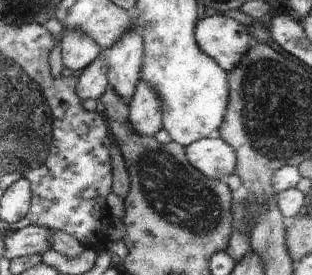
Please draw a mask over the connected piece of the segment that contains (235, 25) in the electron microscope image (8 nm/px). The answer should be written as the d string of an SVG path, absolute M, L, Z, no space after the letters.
M208 16L208 18L197 20L193 36L198 49L224 73L230 73L238 65L252 43L248 42L248 34L246 34L244 26L230 18L224 18L224 16Z

